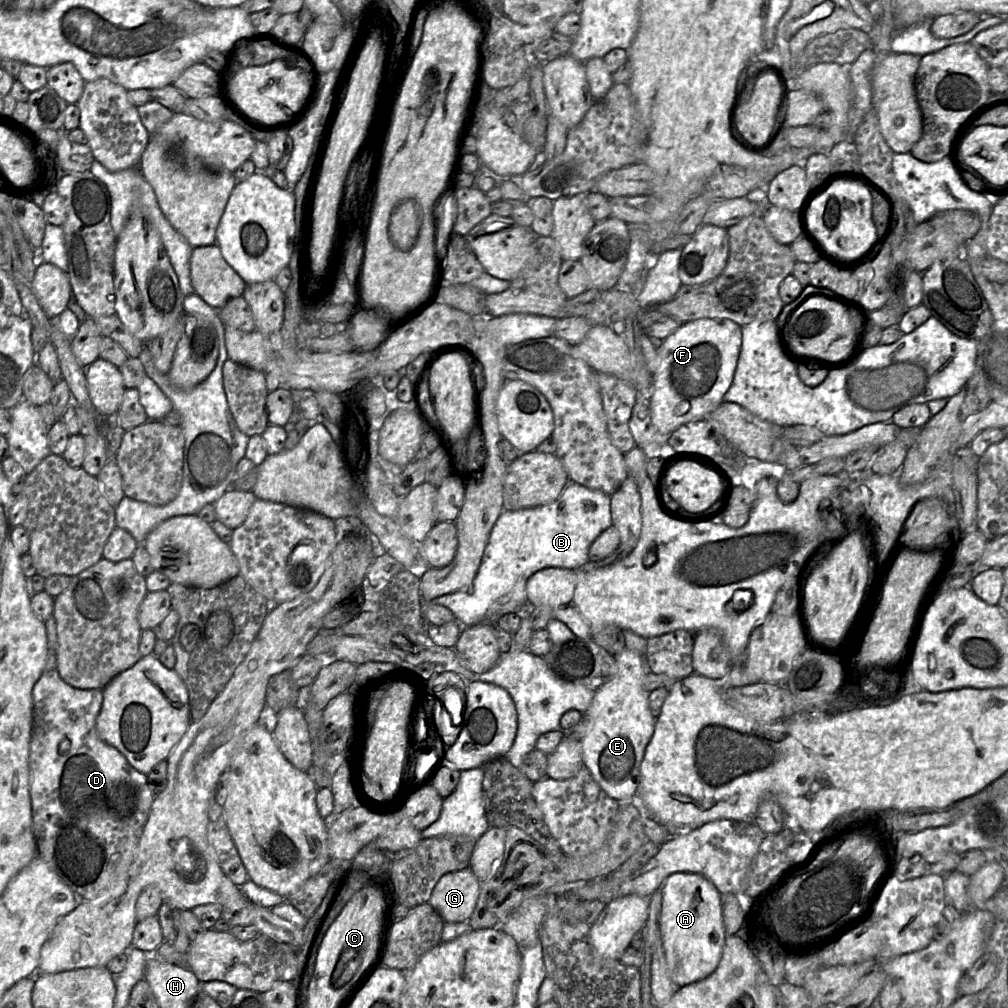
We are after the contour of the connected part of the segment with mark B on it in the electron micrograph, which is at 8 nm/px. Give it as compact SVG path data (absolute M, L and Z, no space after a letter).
M570 482L561 495L549 504L516 511L504 510L491 530L481 565L469 589L424 601L450 609L463 627L483 621L494 624L498 617L505 613L527 613L530 604L527 601L526 584L529 577L547 567L579 569L589 561L588 553L594 540L612 525L610 495Z

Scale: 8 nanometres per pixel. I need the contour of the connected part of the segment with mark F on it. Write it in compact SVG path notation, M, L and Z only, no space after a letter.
M701 318L682 323L657 348L659 366L650 398L651 420L656 429L670 435L691 421L706 419L730 388L742 345L742 326L729 319Z

